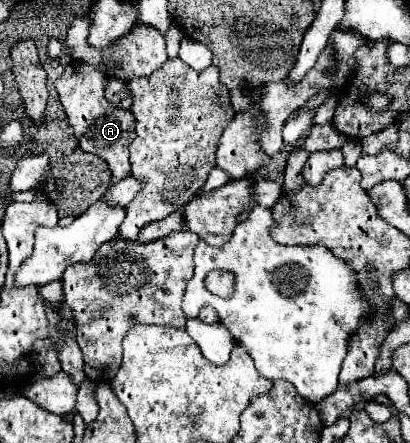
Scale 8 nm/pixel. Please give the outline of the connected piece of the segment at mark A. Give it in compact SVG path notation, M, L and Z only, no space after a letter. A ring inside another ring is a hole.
M73 62L57 78L55 88L59 94L59 102L67 114L67 122L73 128L75 138L79 140L79 148L83 152L97 154L99 158L103 158L117 180L129 176L131 174L129 144L133 142L133 136L135 136L135 120L131 110L115 108L105 100L103 74L87 64Z

